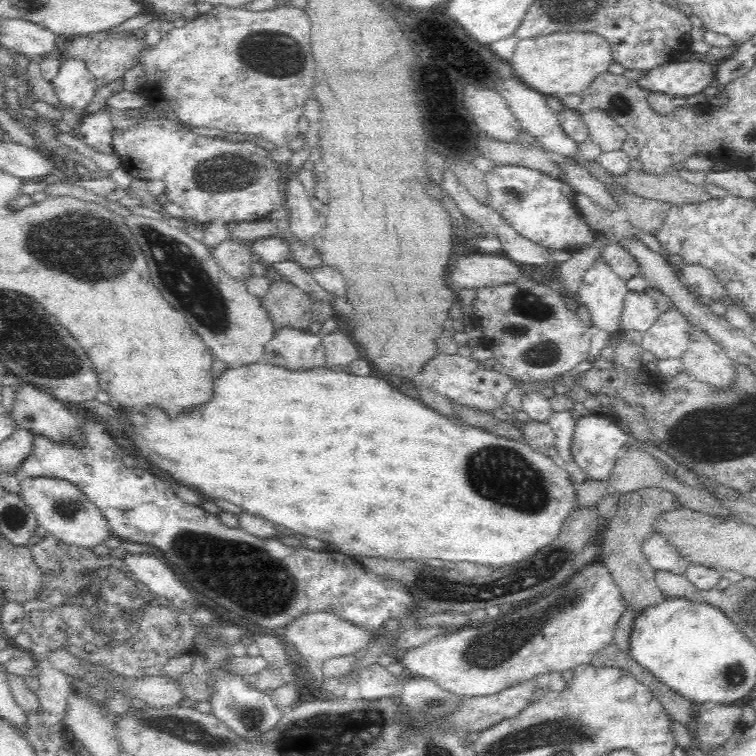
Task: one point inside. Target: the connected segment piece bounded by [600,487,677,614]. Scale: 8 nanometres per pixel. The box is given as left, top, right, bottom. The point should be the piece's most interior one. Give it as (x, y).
(625, 533)

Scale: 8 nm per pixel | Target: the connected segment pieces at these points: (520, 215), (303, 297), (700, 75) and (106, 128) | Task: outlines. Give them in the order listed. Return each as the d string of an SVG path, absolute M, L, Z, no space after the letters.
M504 164L486 174L490 207L518 234L547 248L548 251L573 253L586 248L599 236L592 230L575 207L574 192L556 178L534 168L516 164Z
M273 277L270 289L260 299L275 329L292 327L308 331L314 327L311 298L290 282Z
M674 60L647 71L637 80L637 83L647 92L661 92L670 97L685 96L695 100L710 87L710 82L714 78L714 70L705 61Z
M102 108L81 117L77 136L95 151L110 154L114 153L111 143L114 131L108 111Z

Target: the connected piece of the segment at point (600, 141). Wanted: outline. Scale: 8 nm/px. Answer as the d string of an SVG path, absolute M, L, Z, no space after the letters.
M590 109L581 111L582 121L586 123L588 138L600 146L601 152L620 150L627 132L606 111Z

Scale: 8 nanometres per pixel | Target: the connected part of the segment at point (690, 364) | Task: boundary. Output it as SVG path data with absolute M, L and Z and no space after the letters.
M691 326L690 345L680 360L690 379L705 382L714 388L726 390L736 380L736 365L707 333Z

